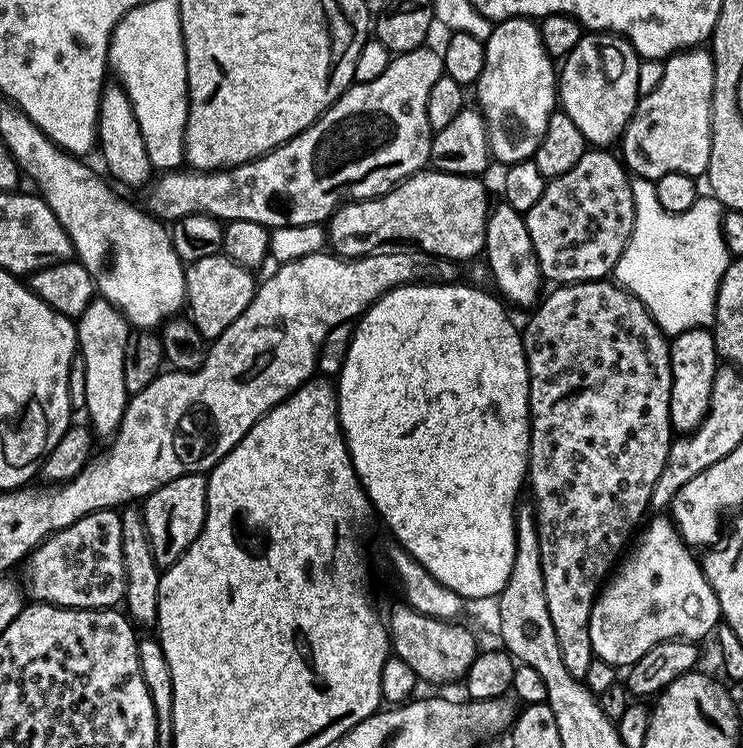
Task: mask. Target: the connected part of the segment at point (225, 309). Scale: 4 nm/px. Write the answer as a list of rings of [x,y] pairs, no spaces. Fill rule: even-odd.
[[[223,254],[210,258],[198,258],[191,261],[184,270],[184,294],[186,312],[192,324],[200,331],[205,341],[211,342],[222,333],[250,306],[258,287],[249,269],[243,268],[238,262]]]

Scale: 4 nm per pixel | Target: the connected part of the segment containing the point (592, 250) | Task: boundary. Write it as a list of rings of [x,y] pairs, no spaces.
[[[585,150],[582,158],[578,158],[578,163],[571,170],[566,170],[566,174],[551,177],[545,183],[542,198],[538,198],[538,203],[532,207],[524,217],[526,226],[530,230],[530,242],[534,242],[534,254],[538,258],[538,266],[540,267],[540,275],[545,281],[553,280],[553,285],[577,284],[578,282],[586,282],[587,280],[605,279],[615,269],[618,258],[622,254],[622,250],[628,245],[628,239],[632,233],[634,226],[634,198],[632,197],[633,181],[630,179],[629,173],[626,171],[625,165],[619,159],[616,160],[611,156],[608,150]]]

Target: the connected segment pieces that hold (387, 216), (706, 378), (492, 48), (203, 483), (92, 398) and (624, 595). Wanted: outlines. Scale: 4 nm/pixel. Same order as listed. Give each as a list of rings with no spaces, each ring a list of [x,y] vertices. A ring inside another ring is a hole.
[[[421,170],[406,177],[386,194],[372,196],[369,200],[349,200],[340,205],[326,221],[326,240],[331,251],[337,256],[355,258],[369,256],[371,252],[385,246],[411,246],[431,256],[441,256],[444,260],[461,262],[471,256],[479,257],[484,251],[486,226],[490,211],[490,199],[484,189],[483,179],[475,176],[459,176],[449,172]]]
[[[707,327],[691,328],[682,334],[671,337],[668,345],[670,354],[670,422],[680,434],[691,433],[704,419],[710,406],[710,394],[714,386],[714,374],[718,367],[716,338]]]
[[[522,16],[499,21],[493,27],[490,38],[484,41],[484,53],[486,62],[482,74],[476,80],[474,91],[477,100],[475,103],[487,128],[491,159],[495,163],[497,160],[500,166],[531,160],[542,142],[542,134],[546,134],[546,122],[550,122],[553,112],[558,108],[558,68],[552,65],[555,64],[553,57],[544,48],[539,23]]]
[[[203,475],[179,476],[151,492],[142,501],[146,530],[150,534],[150,548],[161,569],[169,568],[198,538],[206,518],[208,482]]]
[[[93,298],[90,306],[82,310],[75,325],[78,355],[86,362],[86,402],[83,411],[88,412],[87,423],[97,437],[111,438],[120,429],[130,399],[126,390],[126,346],[130,325],[128,319],[103,298]]]
[[[656,514],[645,523],[645,530],[632,554],[619,565],[601,587],[590,616],[590,644],[593,655],[615,668],[628,668],[660,641],[683,639],[700,642],[707,639],[721,621],[721,608],[713,588],[706,582],[699,561],[690,554],[669,515]]]

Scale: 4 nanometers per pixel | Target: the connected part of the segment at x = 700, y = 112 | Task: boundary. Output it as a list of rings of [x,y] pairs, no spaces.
[[[697,46],[663,61],[664,73],[652,89],[637,99],[636,109],[624,128],[618,148],[624,151],[623,163],[633,177],[649,182],[662,178],[662,174],[686,174],[700,178],[707,173],[710,162],[710,98],[714,90],[714,62],[707,47]]]

